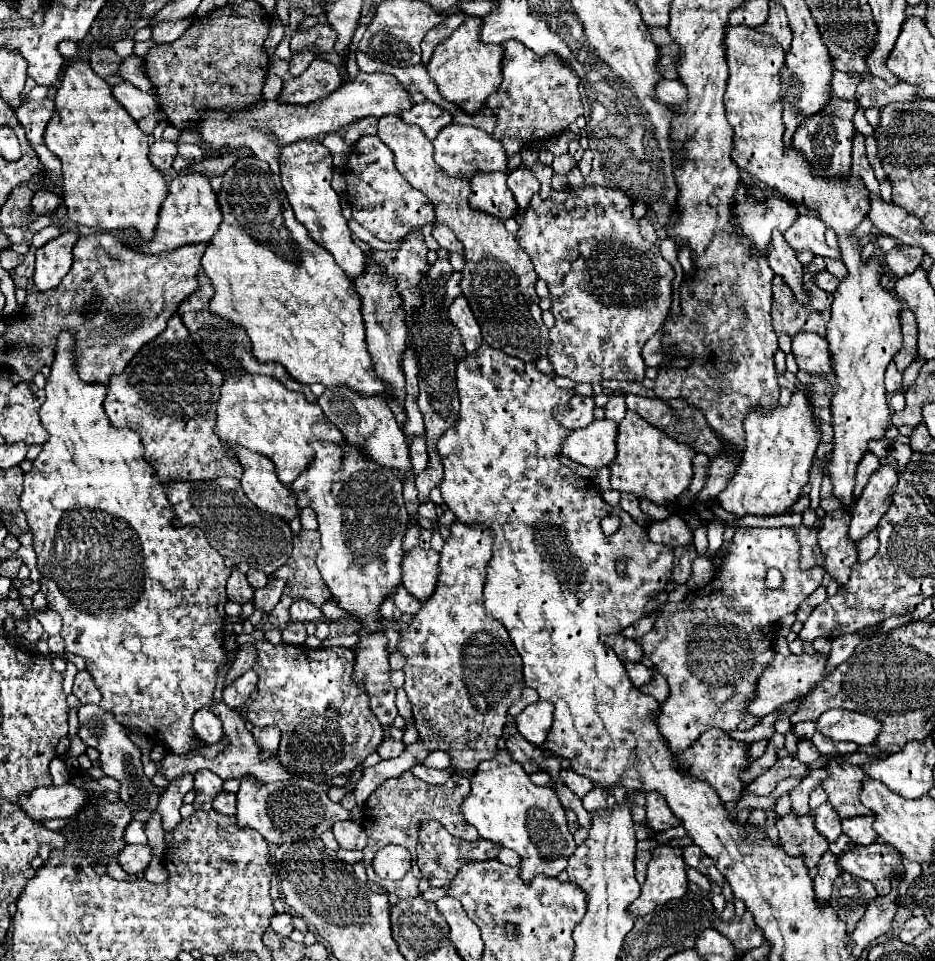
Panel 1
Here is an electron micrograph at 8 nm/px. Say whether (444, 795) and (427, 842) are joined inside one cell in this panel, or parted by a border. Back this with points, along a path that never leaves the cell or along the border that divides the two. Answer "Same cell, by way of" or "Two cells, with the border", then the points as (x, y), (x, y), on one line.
Two cells, with the border (423, 878), (416, 862), (418, 829), (419, 824), (423, 820), (442, 822), (442, 825), (454, 837), (464, 839), (464, 841), (474, 842), (481, 838)

